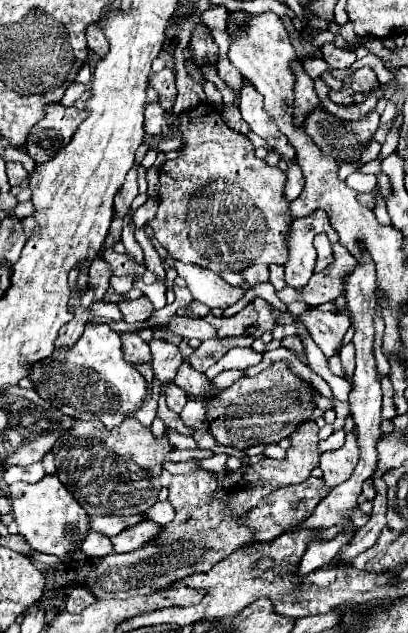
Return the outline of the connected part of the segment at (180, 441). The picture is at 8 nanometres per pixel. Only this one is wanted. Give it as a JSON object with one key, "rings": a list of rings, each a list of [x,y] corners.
{"rings":[[[167,428],[167,440],[169,440],[175,448],[197,448],[197,444],[195,444],[193,438],[183,436],[183,434],[179,434],[179,432],[173,430],[173,428]]]}

